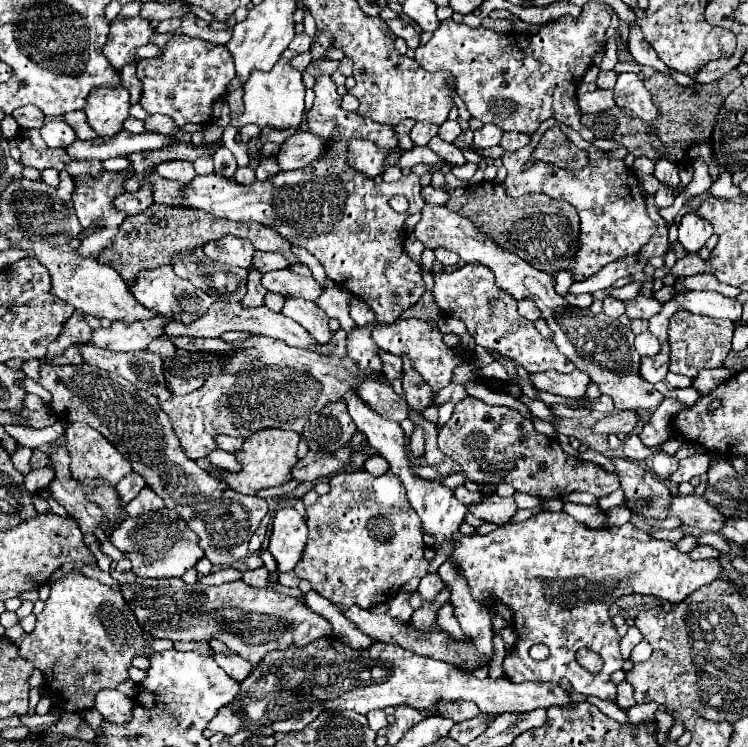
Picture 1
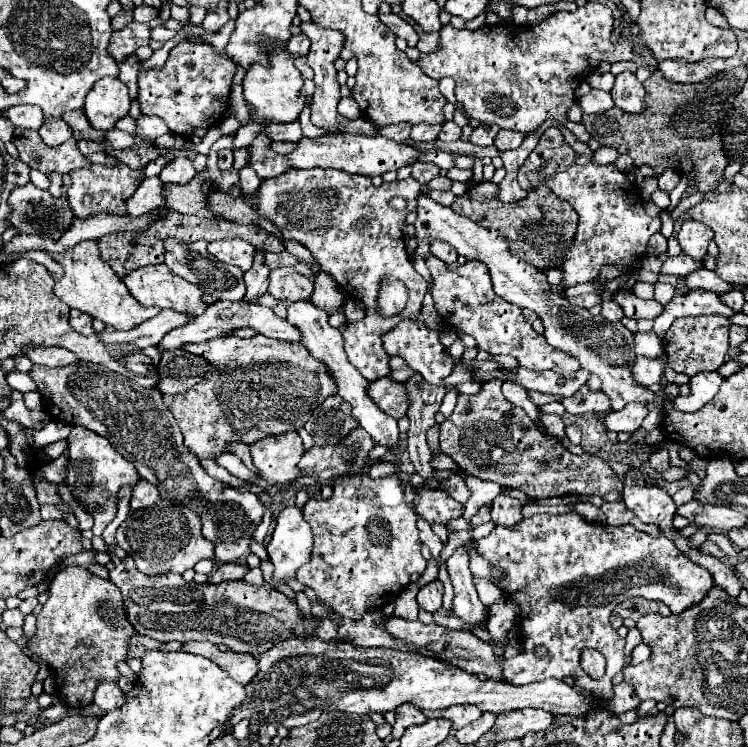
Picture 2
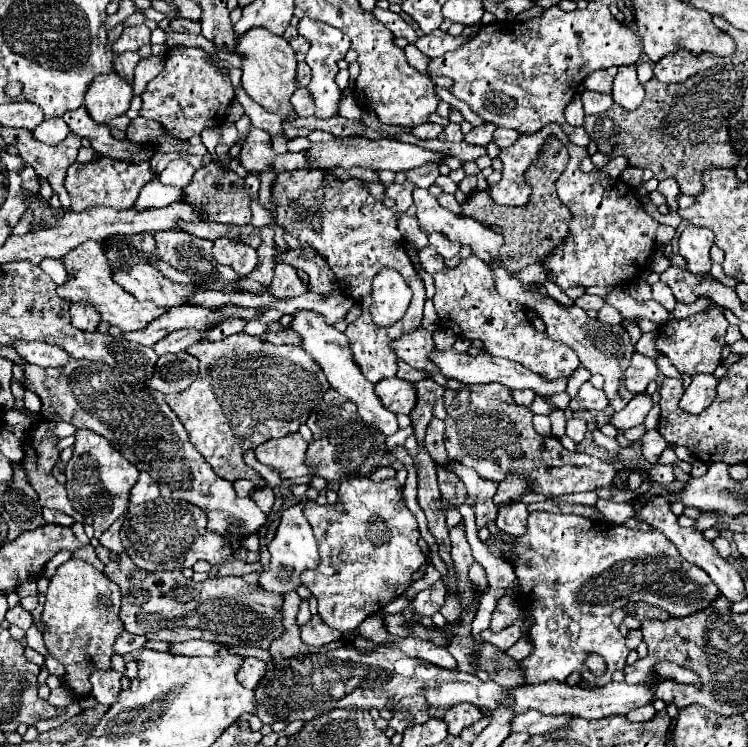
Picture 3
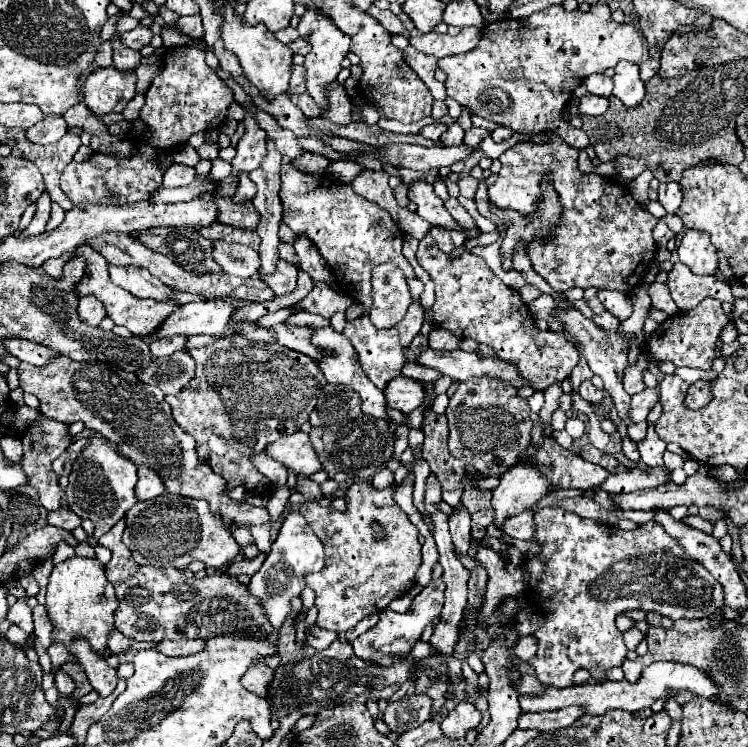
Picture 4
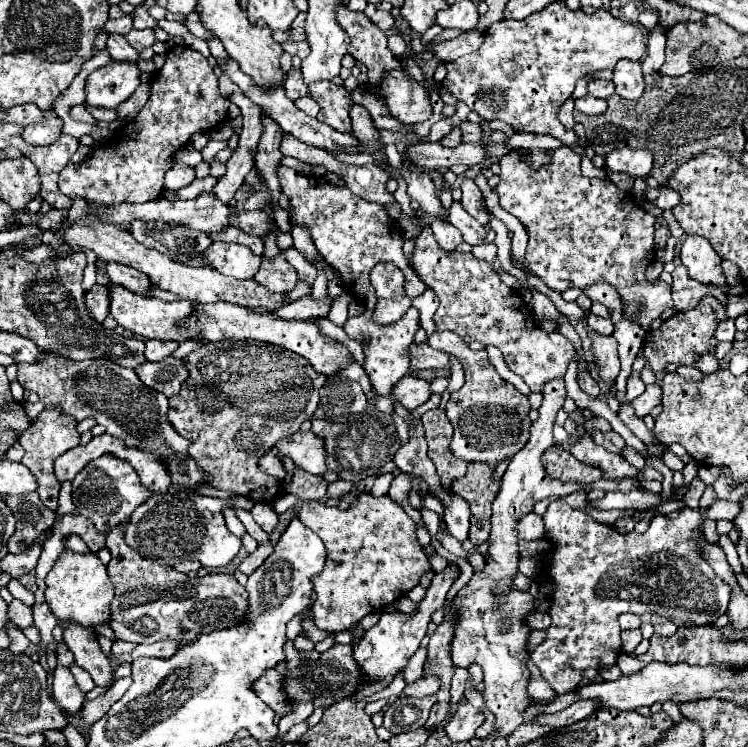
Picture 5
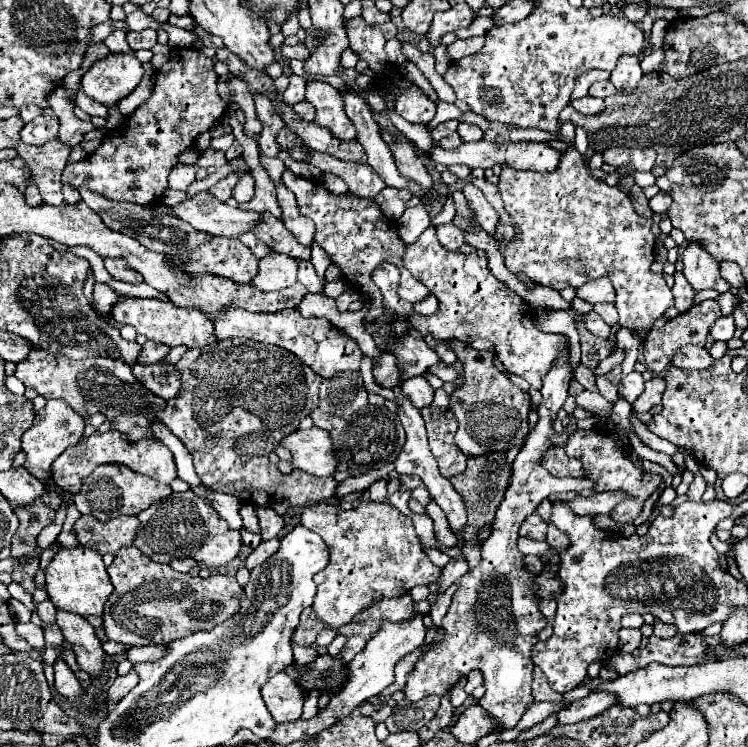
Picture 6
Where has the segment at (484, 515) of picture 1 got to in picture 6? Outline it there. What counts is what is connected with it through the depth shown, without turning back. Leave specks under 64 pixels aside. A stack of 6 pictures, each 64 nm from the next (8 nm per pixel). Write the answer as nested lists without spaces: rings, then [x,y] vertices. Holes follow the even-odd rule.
[[[532,514],[520,526],[520,536],[530,536],[534,540],[544,542],[546,540],[546,530],[548,530],[548,524],[538,514]]]

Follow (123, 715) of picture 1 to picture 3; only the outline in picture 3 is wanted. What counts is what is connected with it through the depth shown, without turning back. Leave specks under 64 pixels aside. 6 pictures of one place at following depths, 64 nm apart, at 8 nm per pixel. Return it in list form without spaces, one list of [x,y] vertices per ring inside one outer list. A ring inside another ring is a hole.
[[[92,666],[90,674],[90,684],[92,684],[92,696],[102,702],[102,704],[112,704],[116,702],[116,696],[120,692],[120,672],[114,670],[102,670]]]

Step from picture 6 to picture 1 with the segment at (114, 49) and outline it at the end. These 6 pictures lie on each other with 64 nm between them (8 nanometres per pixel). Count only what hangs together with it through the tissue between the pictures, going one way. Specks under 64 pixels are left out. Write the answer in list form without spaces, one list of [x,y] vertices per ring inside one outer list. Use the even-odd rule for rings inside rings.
[[[130,62],[130,64],[126,64],[126,68],[120,70],[120,80],[122,80],[122,86],[130,92],[130,102],[138,104],[142,88],[140,88],[140,80],[136,76],[136,62]]]

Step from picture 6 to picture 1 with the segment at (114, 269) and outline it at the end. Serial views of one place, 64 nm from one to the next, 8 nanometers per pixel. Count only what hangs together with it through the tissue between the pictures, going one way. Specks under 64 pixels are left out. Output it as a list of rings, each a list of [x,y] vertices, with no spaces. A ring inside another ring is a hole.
[[[170,266],[140,270],[132,284],[132,294],[144,308],[156,308],[156,312],[162,316],[176,316],[176,320],[182,324],[190,324],[192,320],[198,320],[198,316],[204,316],[214,302],[214,298],[204,290],[192,286],[188,280],[178,278]]]

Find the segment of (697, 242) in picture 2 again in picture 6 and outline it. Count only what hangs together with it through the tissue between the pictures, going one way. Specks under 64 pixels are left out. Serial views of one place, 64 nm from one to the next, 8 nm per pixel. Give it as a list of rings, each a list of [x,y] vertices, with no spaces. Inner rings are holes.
[[[700,244],[686,246],[682,262],[684,262],[684,276],[696,292],[706,288],[726,292],[730,288],[730,284],[720,276],[720,264],[716,264],[708,256],[708,252],[700,248]]]

